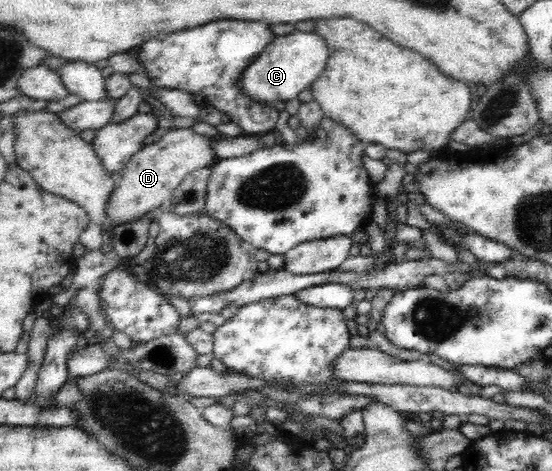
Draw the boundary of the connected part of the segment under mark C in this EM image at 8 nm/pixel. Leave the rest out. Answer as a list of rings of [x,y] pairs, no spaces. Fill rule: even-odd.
[[[294,30],[286,35],[277,35],[243,73],[242,91],[253,100],[271,104],[295,99],[299,92],[309,89],[311,83],[319,79],[327,59],[326,41],[317,32]]]

